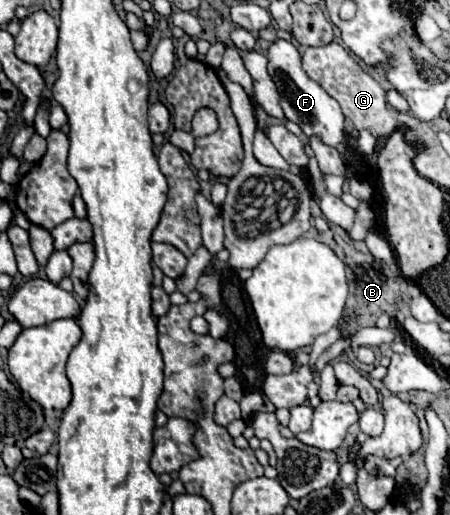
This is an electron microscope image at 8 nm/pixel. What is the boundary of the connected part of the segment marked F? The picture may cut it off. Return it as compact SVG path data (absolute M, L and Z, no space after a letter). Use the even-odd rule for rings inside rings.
M277 38L267 48L265 56L269 60L269 64L267 64L269 76L273 76L273 82L279 88L281 108L285 112L285 118L299 124L307 136L317 134L325 144L335 146L343 154L347 150L347 142L345 142L345 134L343 134L343 112L341 112L339 104L317 82L307 78L307 74L301 68L301 56L299 56L297 48L291 42Z

